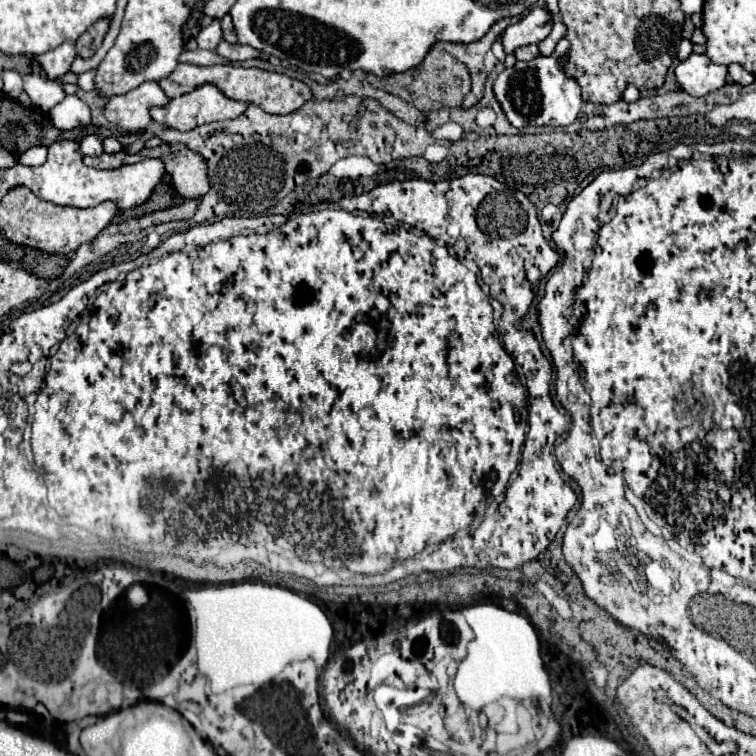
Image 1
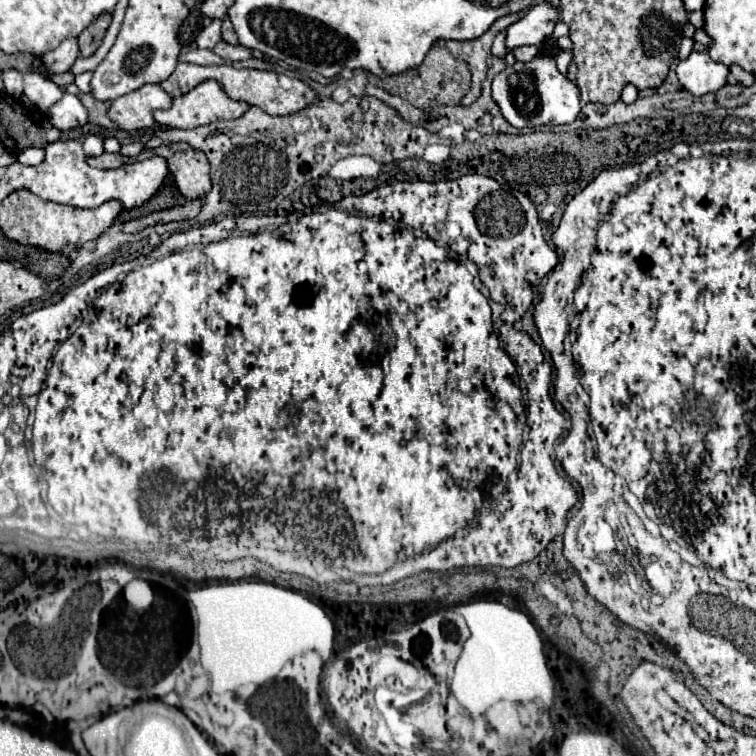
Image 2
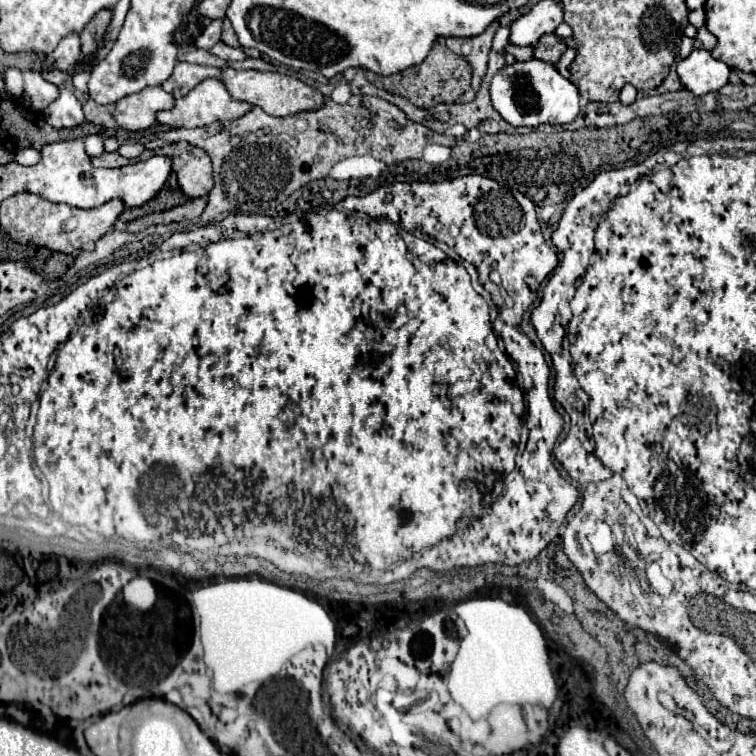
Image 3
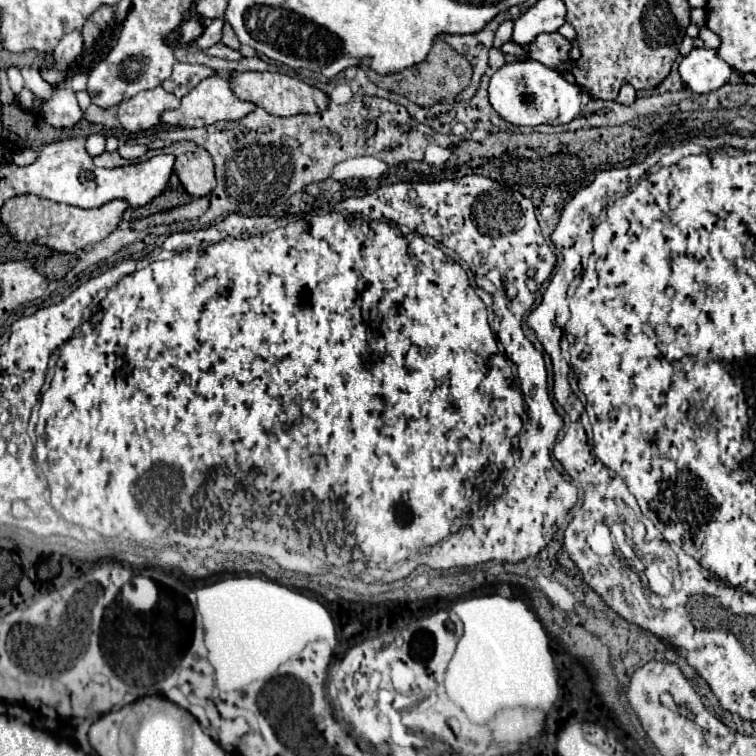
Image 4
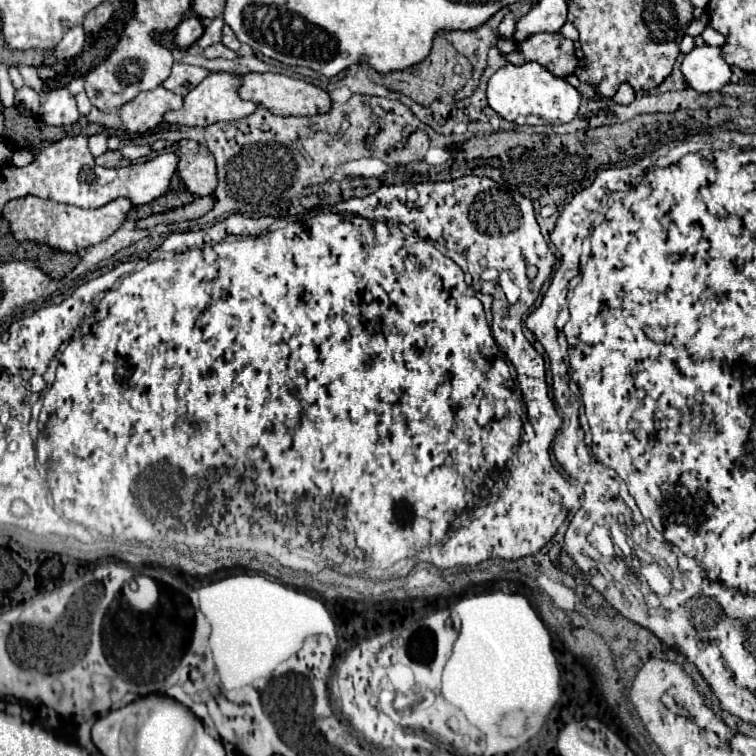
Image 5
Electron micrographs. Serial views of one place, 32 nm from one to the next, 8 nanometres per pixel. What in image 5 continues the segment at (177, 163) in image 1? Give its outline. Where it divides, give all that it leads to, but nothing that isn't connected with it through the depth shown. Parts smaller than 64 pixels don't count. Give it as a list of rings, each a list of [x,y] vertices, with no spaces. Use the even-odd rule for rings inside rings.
[[[180,140],[164,152],[174,152],[178,156],[176,172],[180,174],[188,192],[194,196],[208,196],[214,192],[218,184],[216,162],[206,146],[194,140]]]

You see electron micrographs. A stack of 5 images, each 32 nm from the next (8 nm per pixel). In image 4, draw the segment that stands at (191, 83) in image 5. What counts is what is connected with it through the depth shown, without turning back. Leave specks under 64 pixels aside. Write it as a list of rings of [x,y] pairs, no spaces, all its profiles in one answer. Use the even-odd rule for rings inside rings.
[[[176,62],[174,64],[174,72],[172,76],[162,84],[168,92],[172,92],[176,98],[186,96],[194,86],[198,86],[204,78],[214,76],[216,72],[208,66],[196,66],[196,64],[182,64]]]

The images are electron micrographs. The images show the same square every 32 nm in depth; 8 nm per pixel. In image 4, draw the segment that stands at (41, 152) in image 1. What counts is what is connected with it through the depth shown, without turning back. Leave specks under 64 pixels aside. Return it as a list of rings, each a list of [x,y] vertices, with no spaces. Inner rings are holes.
[[[18,150],[18,152],[14,152],[12,162],[18,166],[28,166],[28,164],[34,164],[36,158],[38,158],[38,154],[34,150]]]

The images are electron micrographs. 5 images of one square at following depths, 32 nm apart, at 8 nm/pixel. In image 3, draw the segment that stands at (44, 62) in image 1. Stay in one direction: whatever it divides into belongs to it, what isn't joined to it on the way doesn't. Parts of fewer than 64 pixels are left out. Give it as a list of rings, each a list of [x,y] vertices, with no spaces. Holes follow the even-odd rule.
[[[78,34],[66,36],[66,38],[56,46],[56,50],[54,50],[48,58],[52,60],[50,64],[52,64],[54,70],[70,70],[70,68],[82,58]]]

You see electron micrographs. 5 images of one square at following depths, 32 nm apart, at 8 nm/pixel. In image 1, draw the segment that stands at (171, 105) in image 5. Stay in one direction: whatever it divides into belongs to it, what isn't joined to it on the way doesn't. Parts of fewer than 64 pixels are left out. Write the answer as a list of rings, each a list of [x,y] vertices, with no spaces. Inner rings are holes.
[[[144,82],[132,92],[110,96],[108,104],[102,108],[102,114],[108,122],[116,124],[118,128],[126,132],[138,132],[152,122],[150,108],[164,106],[166,102],[168,96],[156,82]]]

